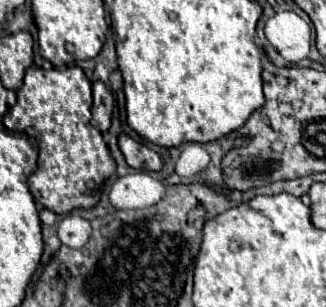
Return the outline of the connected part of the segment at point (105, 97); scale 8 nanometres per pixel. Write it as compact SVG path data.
M95 81L93 83L93 117L91 117L91 123L101 131L105 133L111 125L111 111L113 111L113 95L111 91L105 87L103 81Z

